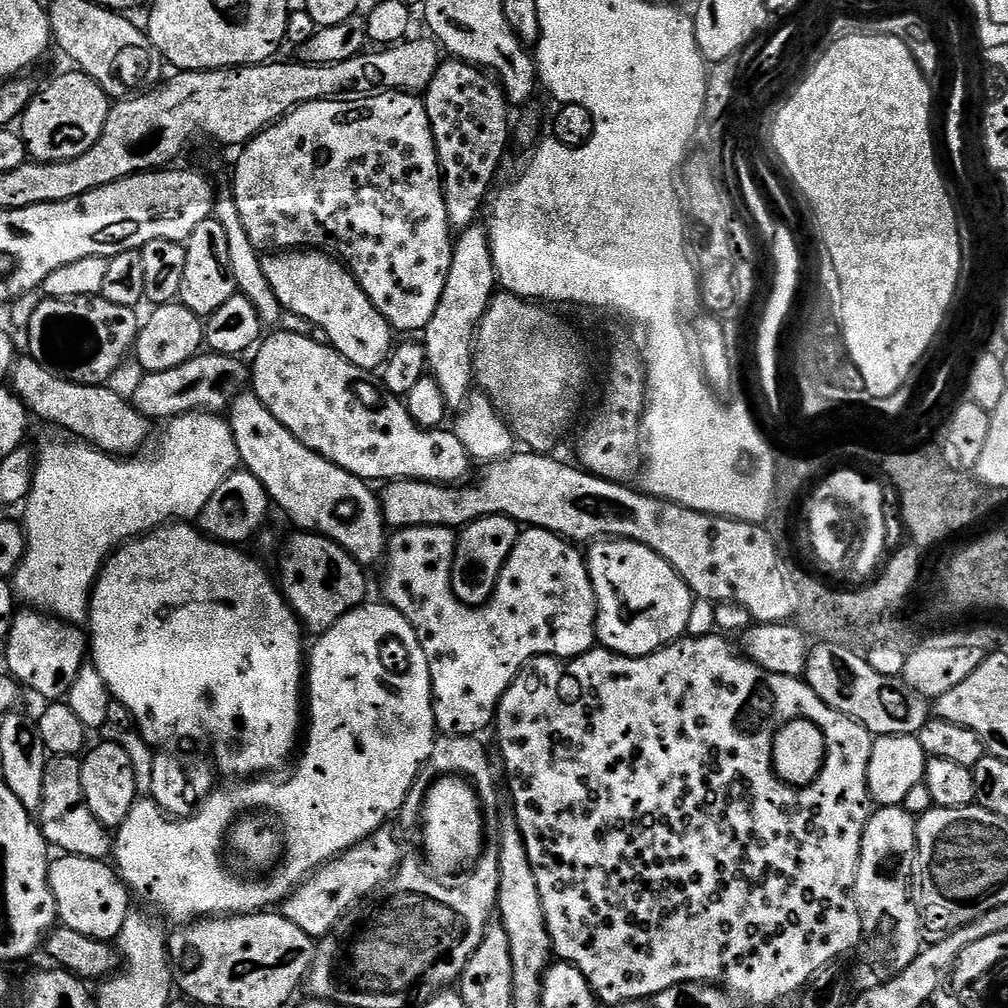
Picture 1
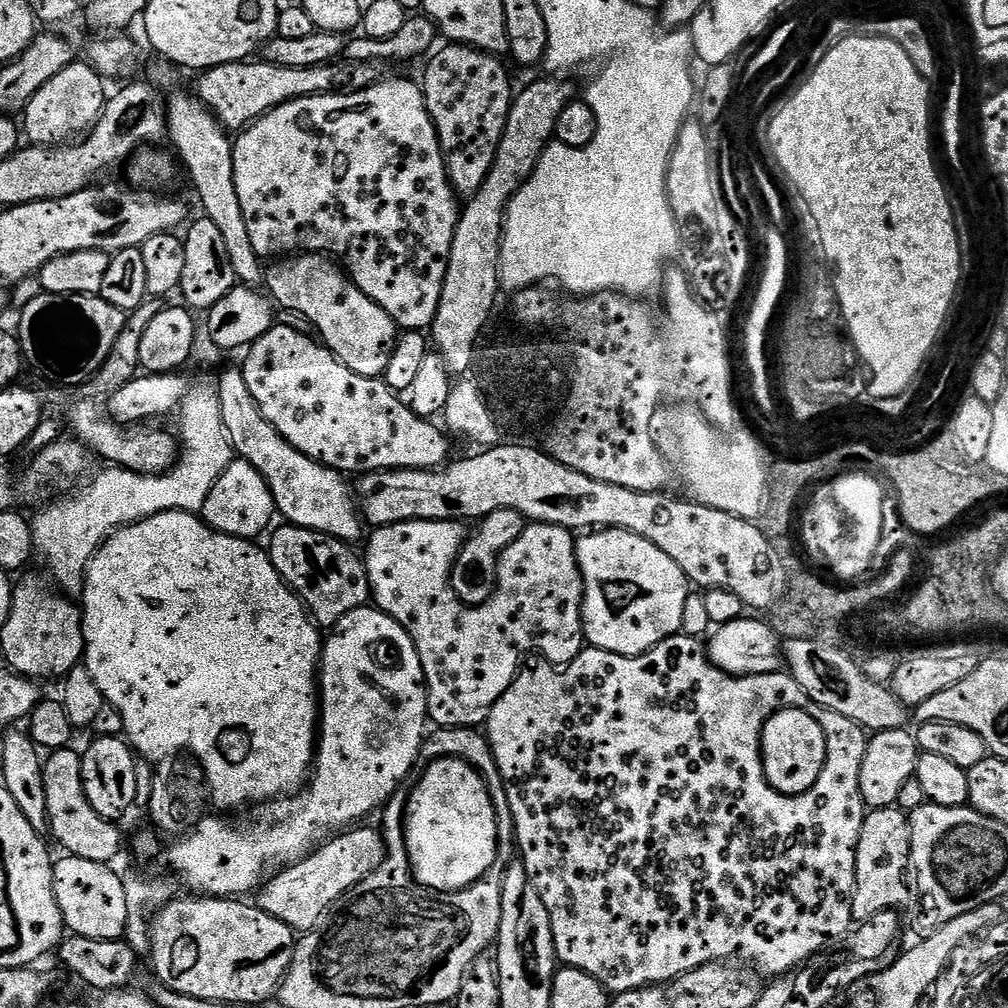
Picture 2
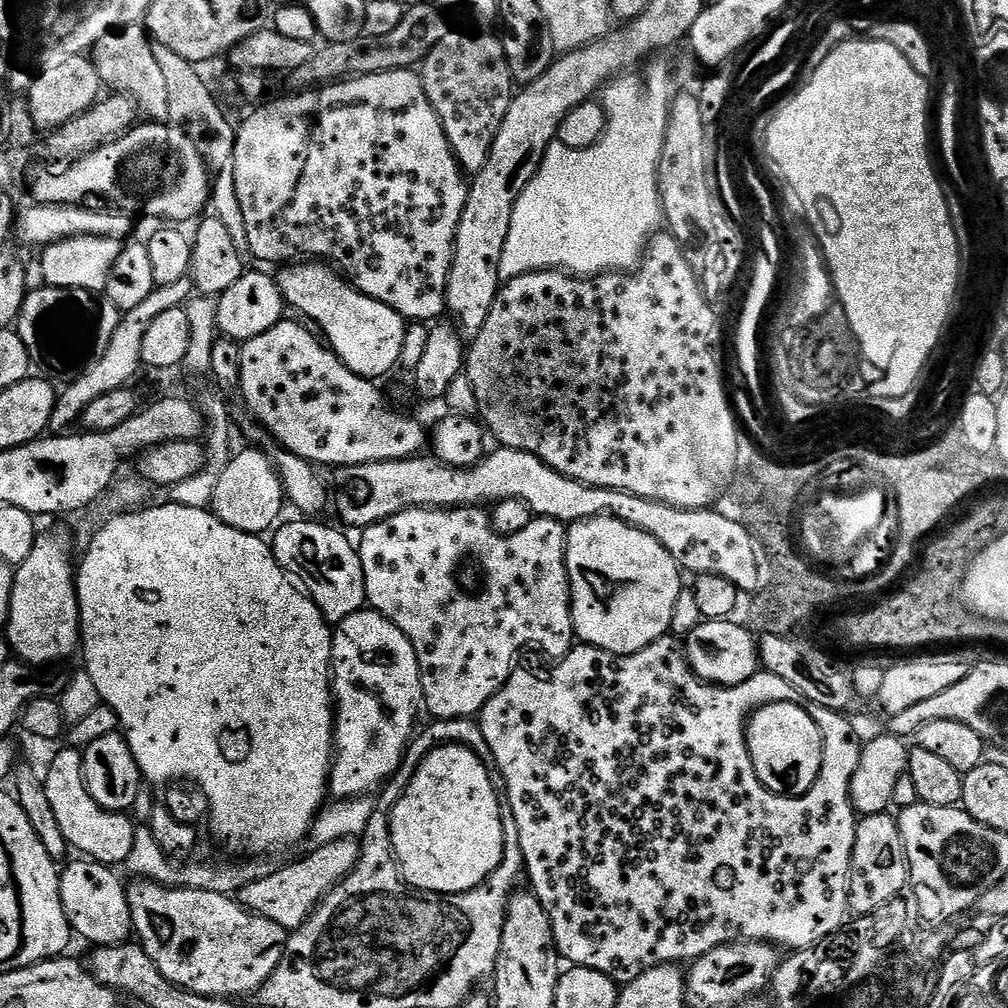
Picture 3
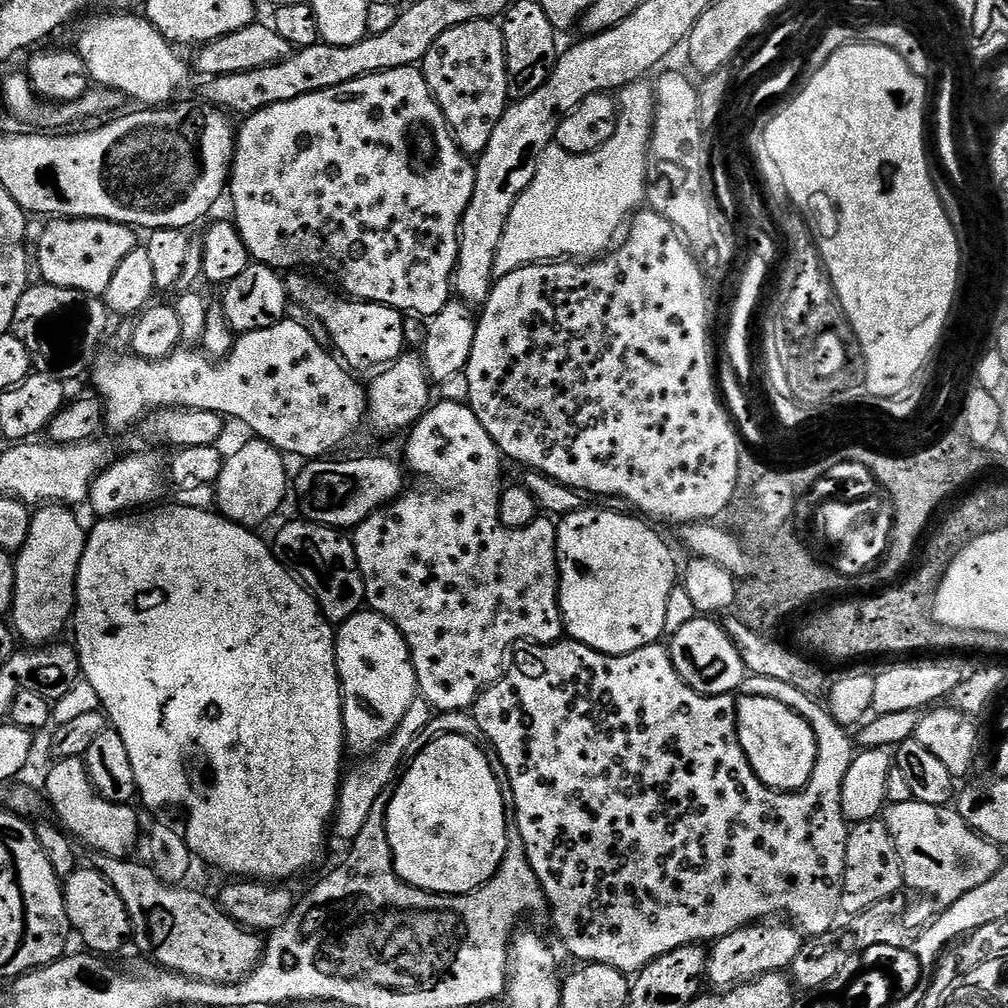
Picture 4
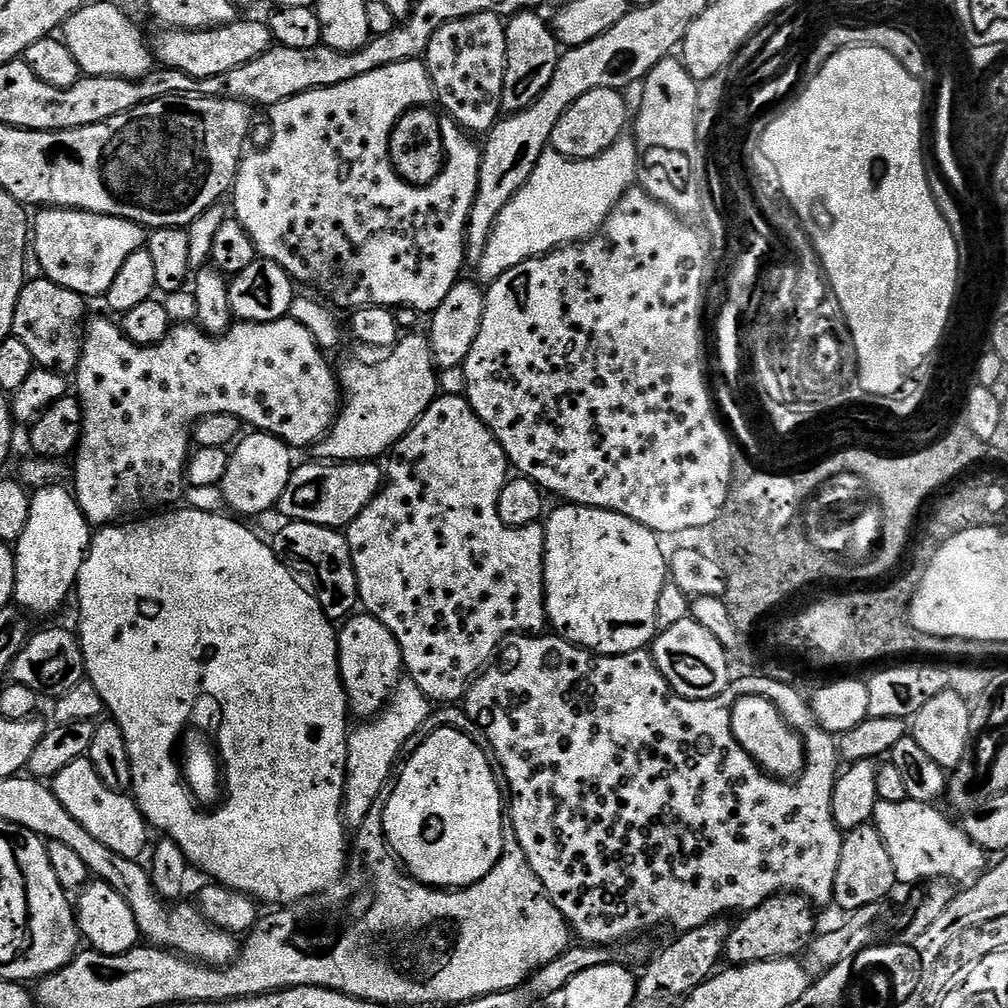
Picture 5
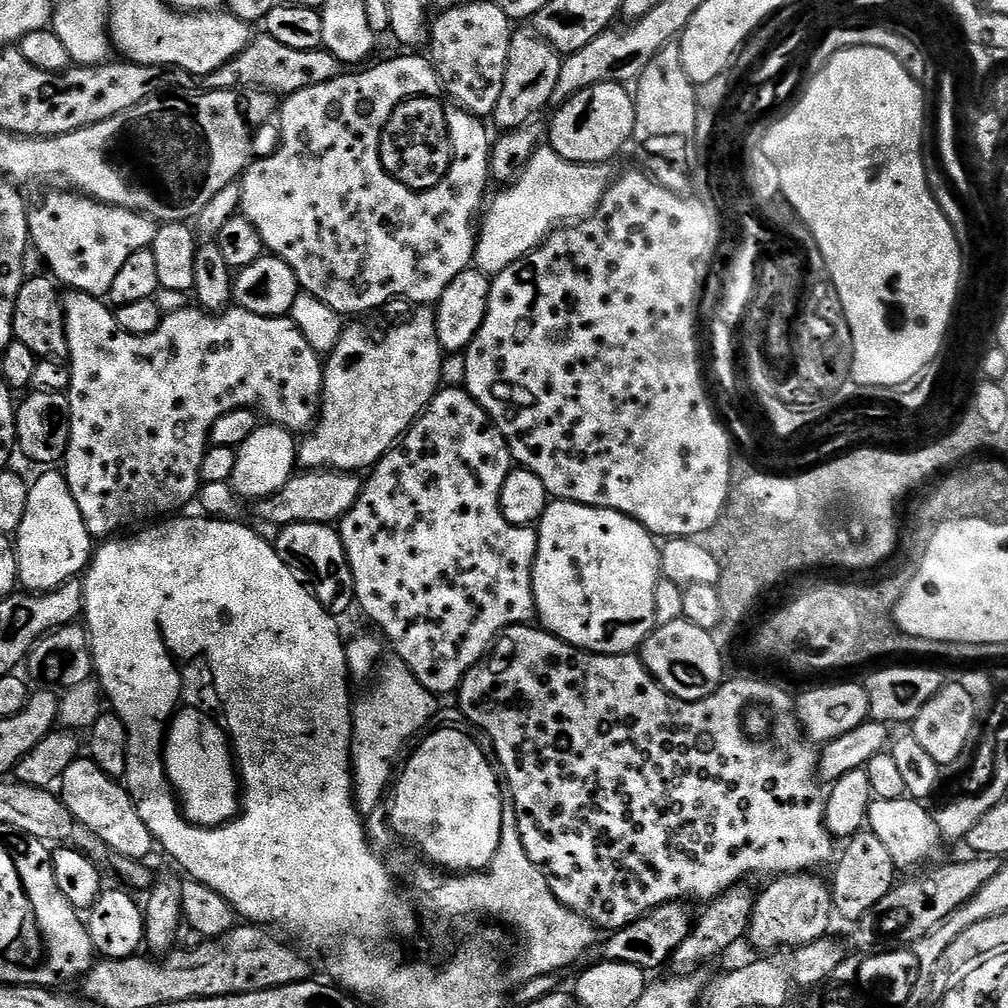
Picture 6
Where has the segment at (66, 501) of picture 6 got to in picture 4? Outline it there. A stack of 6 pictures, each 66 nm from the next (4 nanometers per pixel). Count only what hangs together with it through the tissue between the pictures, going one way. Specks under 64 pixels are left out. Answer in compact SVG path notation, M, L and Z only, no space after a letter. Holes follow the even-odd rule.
M54 503L37 507L32 512L30 534L26 534L26 542L20 547L15 557L16 581L14 582L14 598L10 624L15 635L25 645L43 646L59 641L64 632L64 627L69 627L76 611L76 575L80 559L84 553L86 543L86 528L80 525L80 520L75 516L71 507Z

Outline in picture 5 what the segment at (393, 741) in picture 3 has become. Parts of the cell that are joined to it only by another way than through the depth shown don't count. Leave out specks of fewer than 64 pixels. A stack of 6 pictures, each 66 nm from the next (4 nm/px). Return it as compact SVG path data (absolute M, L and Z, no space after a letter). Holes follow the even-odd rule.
M356 614L339 629L340 677L348 695L348 710L356 718L375 718L384 711L402 677L404 659L394 634L378 618Z

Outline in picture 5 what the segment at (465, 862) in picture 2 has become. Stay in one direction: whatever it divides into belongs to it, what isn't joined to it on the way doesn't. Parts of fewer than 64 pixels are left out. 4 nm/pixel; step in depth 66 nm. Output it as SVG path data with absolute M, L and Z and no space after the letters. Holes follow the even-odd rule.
M443 728L435 731L428 736L426 742L415 751L415 753L405 763L389 794L387 795L383 810L383 830L386 844L390 844L389 849L395 854L395 857L403 864L403 867L409 872L413 879L420 881L421 884L427 884L428 887L438 887L442 890L455 890L470 885L477 884L494 868L501 857L504 849L504 833L506 831L506 820L502 818L502 786L496 780L497 773L493 769L485 752L473 742L464 732L456 731L453 728Z

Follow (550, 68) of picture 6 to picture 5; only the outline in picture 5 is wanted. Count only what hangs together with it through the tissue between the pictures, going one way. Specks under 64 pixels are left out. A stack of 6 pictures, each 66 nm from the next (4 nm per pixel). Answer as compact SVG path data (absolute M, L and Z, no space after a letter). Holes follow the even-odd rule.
M539 11L519 12L507 21L506 34L506 78L502 86L503 111L511 114L526 110L550 86L554 70L562 55L562 45L552 31L549 21L540 17Z

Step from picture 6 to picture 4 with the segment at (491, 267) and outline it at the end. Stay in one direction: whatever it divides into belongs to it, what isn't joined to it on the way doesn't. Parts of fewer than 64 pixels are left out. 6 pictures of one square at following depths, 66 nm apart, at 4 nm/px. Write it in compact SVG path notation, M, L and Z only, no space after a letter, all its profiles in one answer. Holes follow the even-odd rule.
M648 82L628 84L618 92L618 115L614 134L601 148L576 156L559 146L550 146L540 155L534 182L514 202L498 252L494 254L493 277L510 274L526 264L559 262L565 258L599 258L609 251L608 228L625 227L626 221L645 203L644 187L650 184L652 119L656 117L656 93Z

